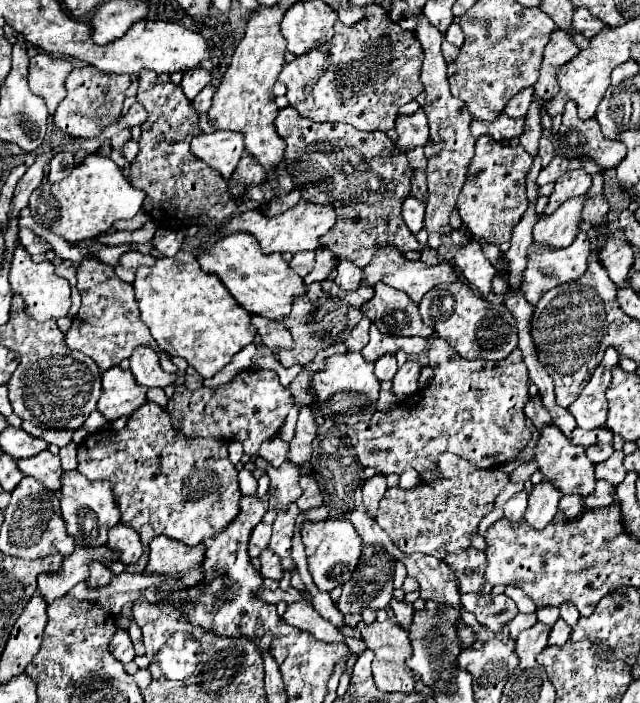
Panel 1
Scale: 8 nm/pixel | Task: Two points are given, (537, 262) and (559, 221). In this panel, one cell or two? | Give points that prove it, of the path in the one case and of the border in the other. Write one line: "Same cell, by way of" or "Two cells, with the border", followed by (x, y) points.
Two cells, with the border (535, 243), (547, 244), (549, 247), (557, 249), (568, 247), (570, 246), (570, 244), (572, 244), (574, 238), (581, 232)

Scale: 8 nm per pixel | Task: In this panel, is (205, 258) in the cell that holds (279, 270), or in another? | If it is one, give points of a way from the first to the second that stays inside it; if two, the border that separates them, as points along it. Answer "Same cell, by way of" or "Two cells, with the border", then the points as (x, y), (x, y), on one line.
Same cell, by way of (241, 262)

